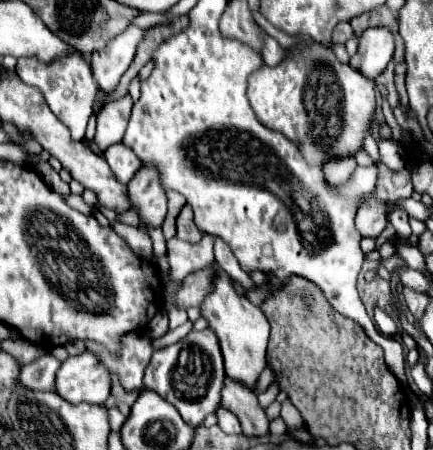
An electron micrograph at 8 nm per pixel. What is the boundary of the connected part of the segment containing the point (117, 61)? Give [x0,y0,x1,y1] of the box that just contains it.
[91,27,145,93]

